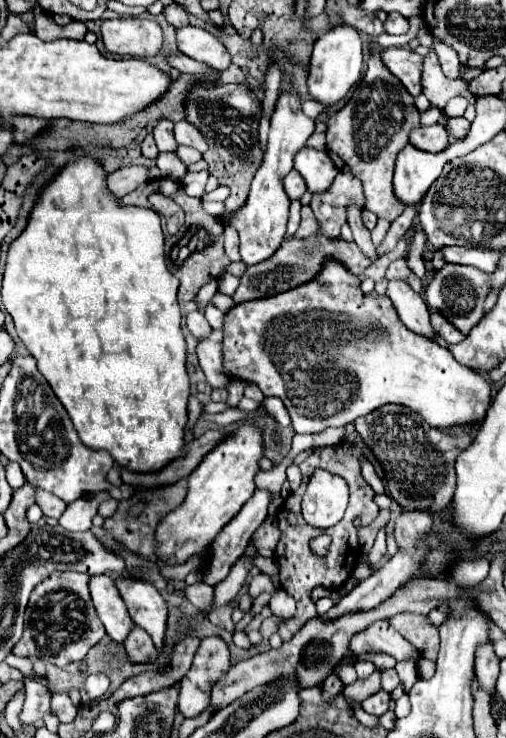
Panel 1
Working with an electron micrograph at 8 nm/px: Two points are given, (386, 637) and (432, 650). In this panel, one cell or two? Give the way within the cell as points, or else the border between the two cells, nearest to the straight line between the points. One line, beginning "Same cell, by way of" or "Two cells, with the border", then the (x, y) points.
Two cells, with the border (387, 619), (393, 629), (396, 629), (408, 642), (412, 643), (415, 651), (420, 653), (421, 657)

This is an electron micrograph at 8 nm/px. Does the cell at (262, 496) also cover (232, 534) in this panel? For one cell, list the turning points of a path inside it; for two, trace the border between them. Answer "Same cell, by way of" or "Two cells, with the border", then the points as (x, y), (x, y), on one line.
Same cell, by way of (249, 515)

